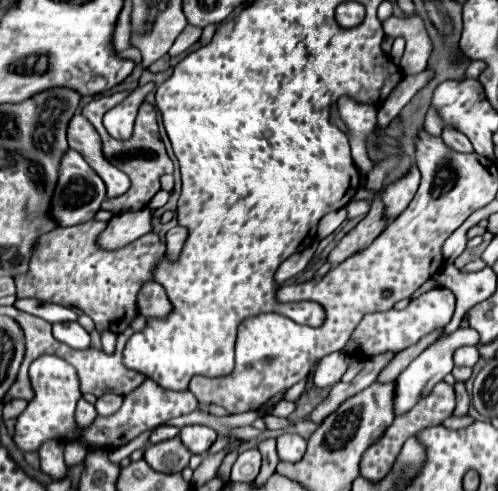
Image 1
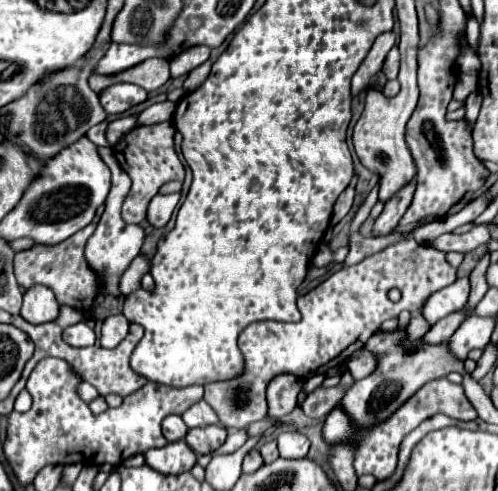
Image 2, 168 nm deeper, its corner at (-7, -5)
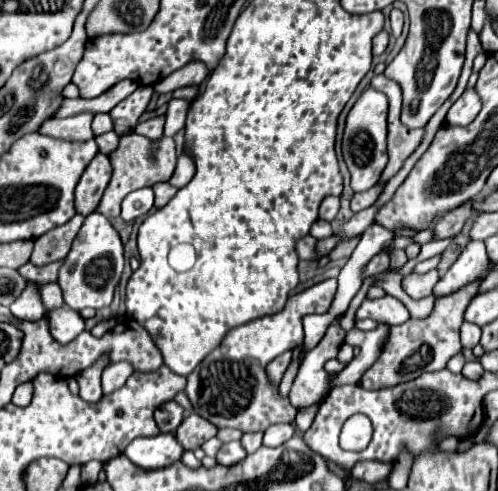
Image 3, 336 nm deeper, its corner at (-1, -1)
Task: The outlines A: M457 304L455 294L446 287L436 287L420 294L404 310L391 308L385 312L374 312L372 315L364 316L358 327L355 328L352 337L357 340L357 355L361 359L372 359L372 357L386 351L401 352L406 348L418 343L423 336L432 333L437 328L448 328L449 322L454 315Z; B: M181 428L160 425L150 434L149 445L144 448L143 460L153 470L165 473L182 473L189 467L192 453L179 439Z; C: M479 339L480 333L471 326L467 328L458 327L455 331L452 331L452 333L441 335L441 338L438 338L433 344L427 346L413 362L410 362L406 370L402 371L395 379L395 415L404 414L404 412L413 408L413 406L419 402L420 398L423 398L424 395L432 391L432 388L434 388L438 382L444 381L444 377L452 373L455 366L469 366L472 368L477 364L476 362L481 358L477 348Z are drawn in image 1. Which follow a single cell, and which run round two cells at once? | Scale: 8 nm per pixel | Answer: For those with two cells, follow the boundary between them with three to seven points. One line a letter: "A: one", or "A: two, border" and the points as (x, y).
A: one
B: two, border (178, 437), (170, 437), (158, 443), (149, 444)
C: two, border (476, 346), (465, 345), (460, 347), (454, 353), (452, 359), (455, 365)

